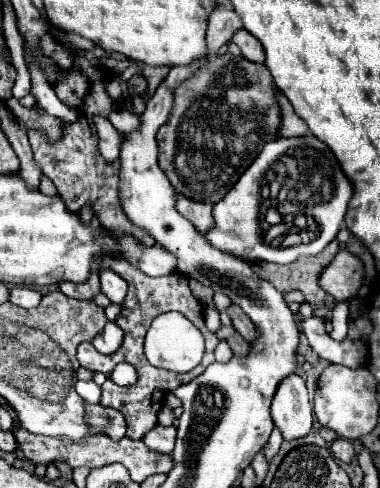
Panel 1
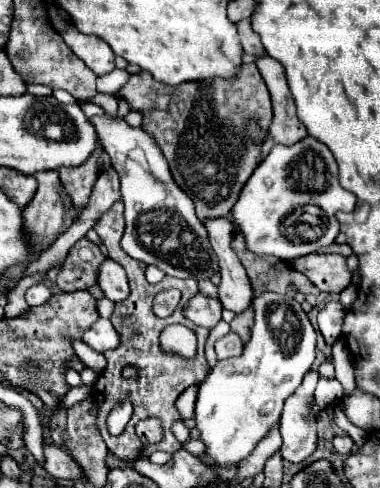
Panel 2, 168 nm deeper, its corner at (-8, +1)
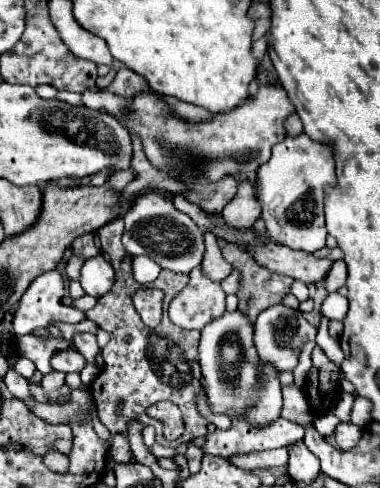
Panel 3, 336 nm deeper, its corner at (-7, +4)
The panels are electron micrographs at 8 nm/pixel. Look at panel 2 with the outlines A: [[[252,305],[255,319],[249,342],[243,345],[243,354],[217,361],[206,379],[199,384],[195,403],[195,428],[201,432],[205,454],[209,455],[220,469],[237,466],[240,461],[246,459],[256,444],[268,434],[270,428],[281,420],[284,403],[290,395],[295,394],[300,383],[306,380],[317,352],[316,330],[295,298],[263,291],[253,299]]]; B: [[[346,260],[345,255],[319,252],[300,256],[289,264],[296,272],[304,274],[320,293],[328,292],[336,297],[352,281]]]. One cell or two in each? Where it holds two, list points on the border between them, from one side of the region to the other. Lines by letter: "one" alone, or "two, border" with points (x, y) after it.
A: one
B: one

